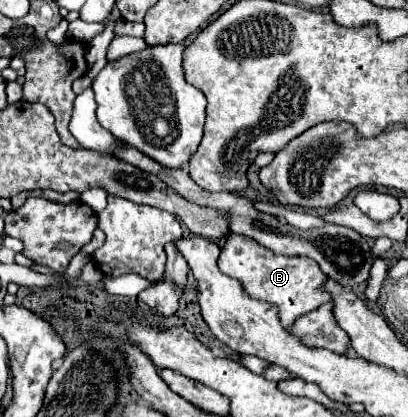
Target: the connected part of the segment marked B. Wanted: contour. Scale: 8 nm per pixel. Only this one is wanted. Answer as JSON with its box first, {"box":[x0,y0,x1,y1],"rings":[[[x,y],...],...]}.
{"box":[218,233,330,327],"rings":[[[232,233],[232,237],[224,243],[218,267],[222,273],[238,279],[242,283],[242,289],[252,299],[262,299],[278,307],[278,317],[282,321],[282,327],[290,327],[298,317],[310,313],[312,309],[318,309],[322,303],[326,303],[330,297],[320,289],[324,283],[324,273],[316,265],[316,261],[308,257],[284,257],[274,255],[270,249],[262,247],[260,243],[254,243],[252,239],[244,235]]]}

